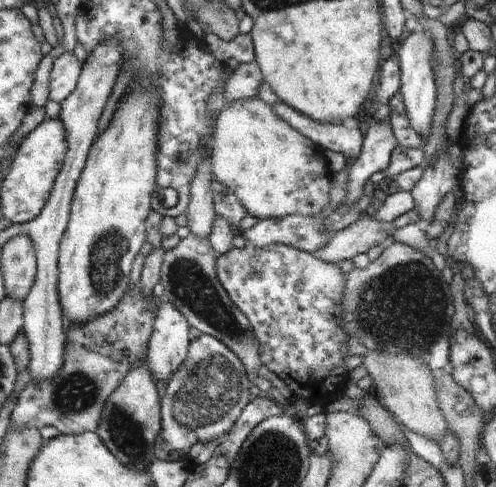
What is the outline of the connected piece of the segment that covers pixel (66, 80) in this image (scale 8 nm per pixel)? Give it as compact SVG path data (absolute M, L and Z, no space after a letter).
M65 52L53 62L49 77L49 97L54 102L61 103L77 86L82 65L73 52Z

